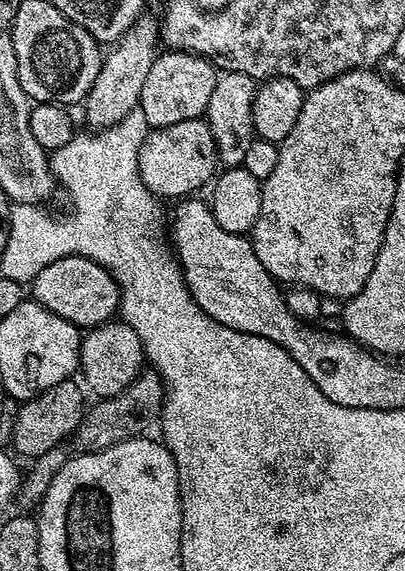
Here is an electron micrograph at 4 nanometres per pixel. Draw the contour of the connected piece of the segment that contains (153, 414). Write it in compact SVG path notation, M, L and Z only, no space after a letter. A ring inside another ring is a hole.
M153 370L143 371L136 379L126 387L124 391L115 396L107 396L99 399L85 409L82 413L82 421L78 424L78 431L72 437L72 444L78 447L79 453L99 452L108 450L108 446L116 446L125 440L133 440L135 436L143 435L150 423L157 421L162 415L162 399L166 396L166 388L162 385L162 378Z

